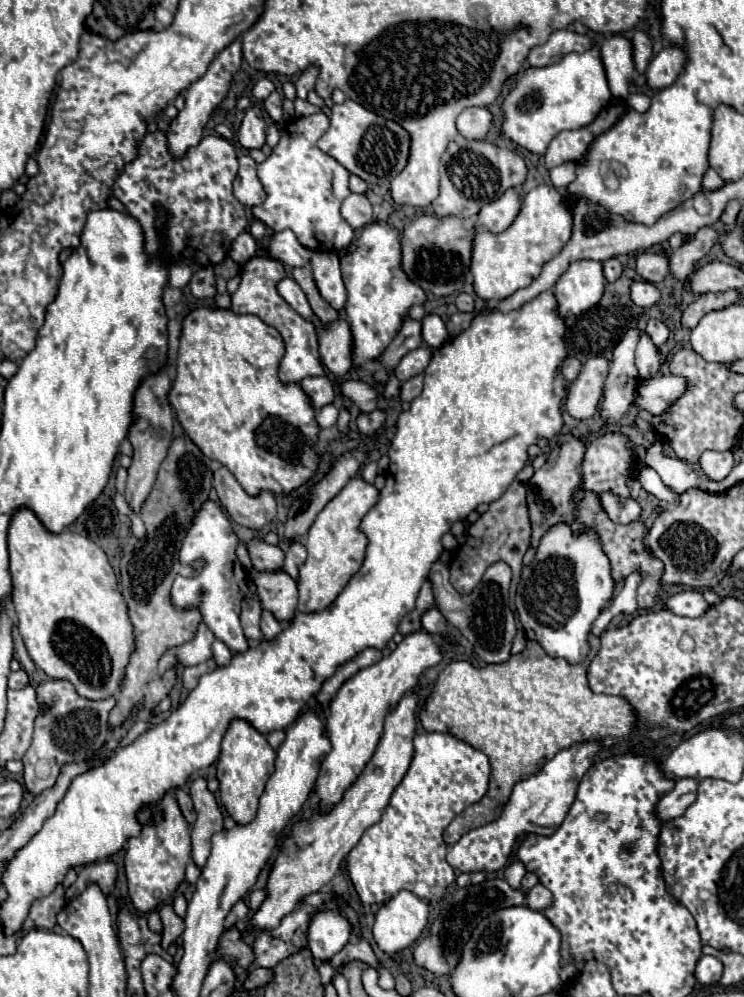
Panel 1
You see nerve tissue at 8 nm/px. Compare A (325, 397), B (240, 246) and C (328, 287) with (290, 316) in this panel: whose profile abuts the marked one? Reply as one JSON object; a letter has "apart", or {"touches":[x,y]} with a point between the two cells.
{"A":{"touches":[316,376]},"B":{"touches":[248,260]},"C":"apart"}

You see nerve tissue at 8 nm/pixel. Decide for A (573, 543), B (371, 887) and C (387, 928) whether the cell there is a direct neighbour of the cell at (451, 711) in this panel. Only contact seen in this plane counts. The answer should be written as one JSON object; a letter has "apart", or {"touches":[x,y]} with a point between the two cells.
{"A":{"touches":[556,656]},"B":{"touches":[489,777]},"C":"apart"}

